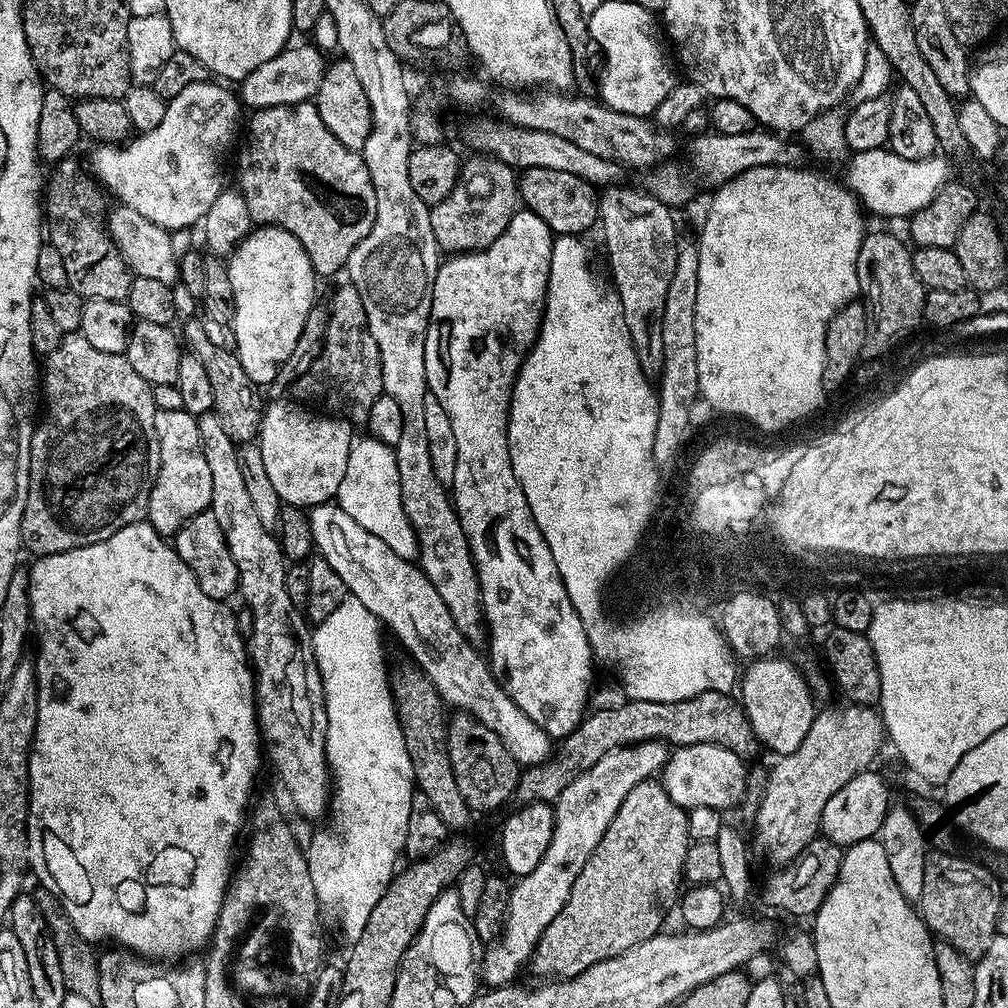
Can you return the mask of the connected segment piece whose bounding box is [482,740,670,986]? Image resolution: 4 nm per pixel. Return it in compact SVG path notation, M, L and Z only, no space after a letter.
M662 740L627 744L625 748L614 750L606 754L606 758L594 762L590 770L580 773L570 786L566 786L566 790L562 790L554 802L554 834L550 838L550 846L546 846L542 862L538 862L530 874L519 877L516 885L511 885L504 933L489 947L492 948L489 952L487 949L483 953L482 980L485 985L503 986L517 979L515 976L519 974L520 967L531 961L546 926L550 926L550 922L558 918L562 906L566 906L570 890L574 890L574 882L578 874L582 874L582 866L586 866L598 842L602 842L626 794L630 794L630 790L643 780L655 777L668 763L669 755L669 745Z

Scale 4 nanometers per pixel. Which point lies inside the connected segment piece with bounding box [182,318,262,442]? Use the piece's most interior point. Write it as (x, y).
(237, 397)

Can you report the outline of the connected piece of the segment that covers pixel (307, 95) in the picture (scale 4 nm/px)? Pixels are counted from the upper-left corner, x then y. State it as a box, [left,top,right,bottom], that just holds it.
[238,42,326,110]

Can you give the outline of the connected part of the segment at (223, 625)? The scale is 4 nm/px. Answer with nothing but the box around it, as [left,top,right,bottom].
[27,522,262,962]

